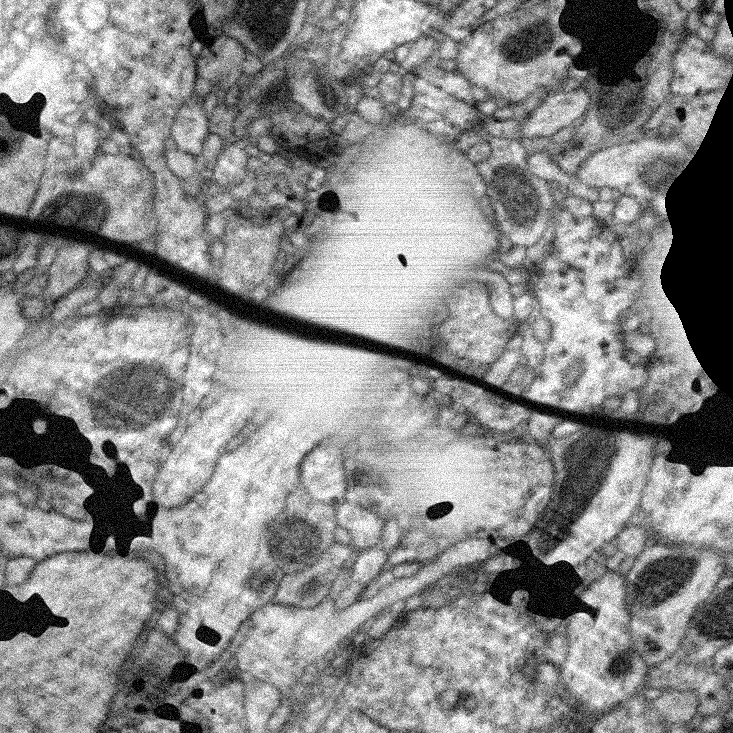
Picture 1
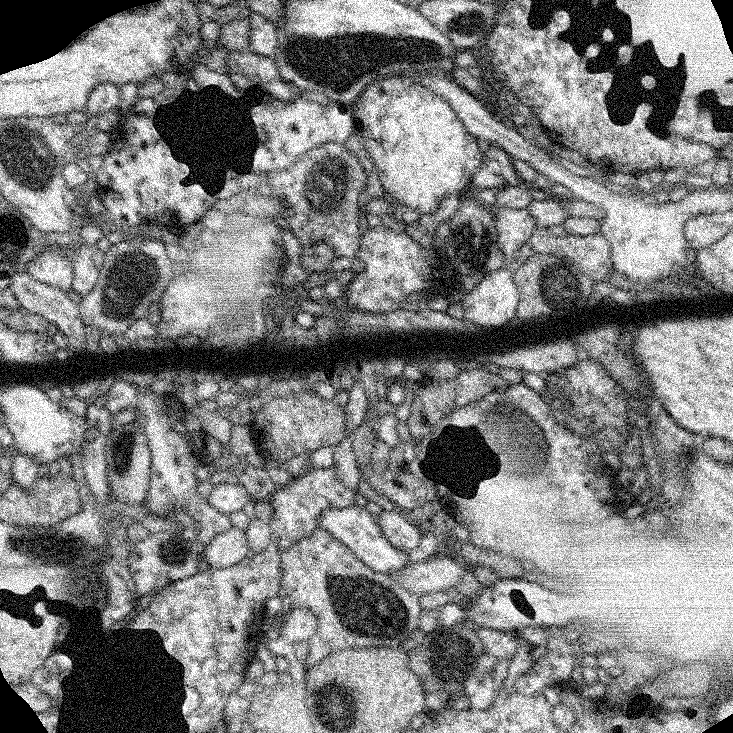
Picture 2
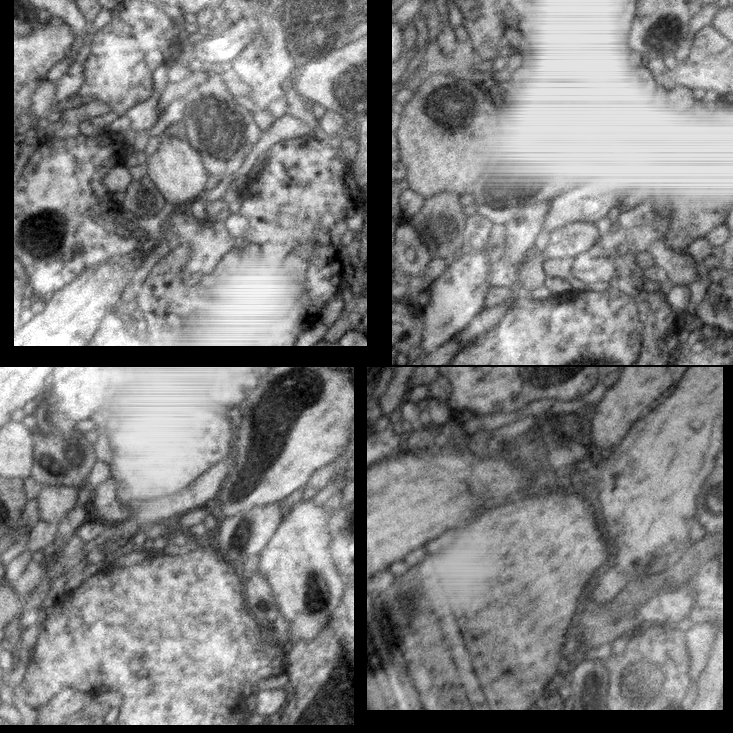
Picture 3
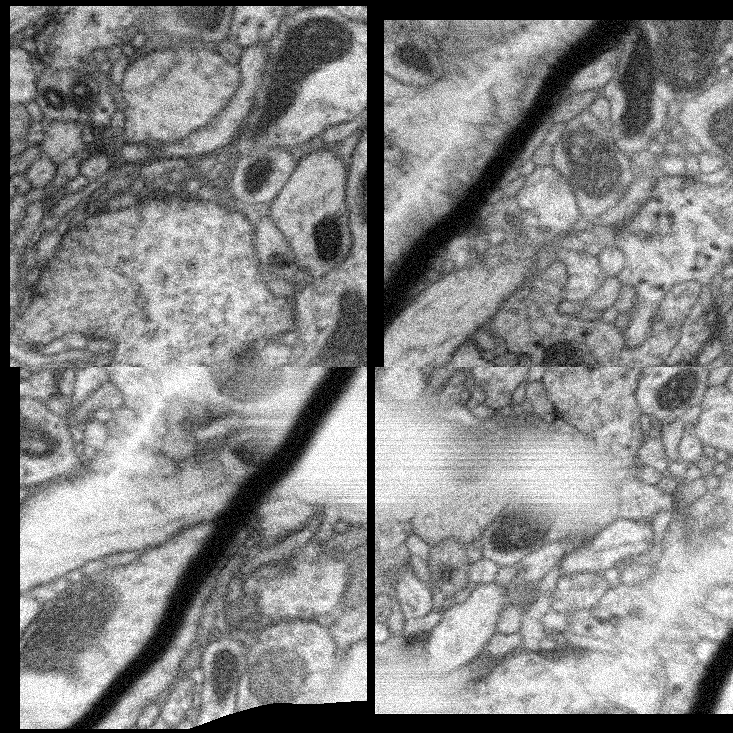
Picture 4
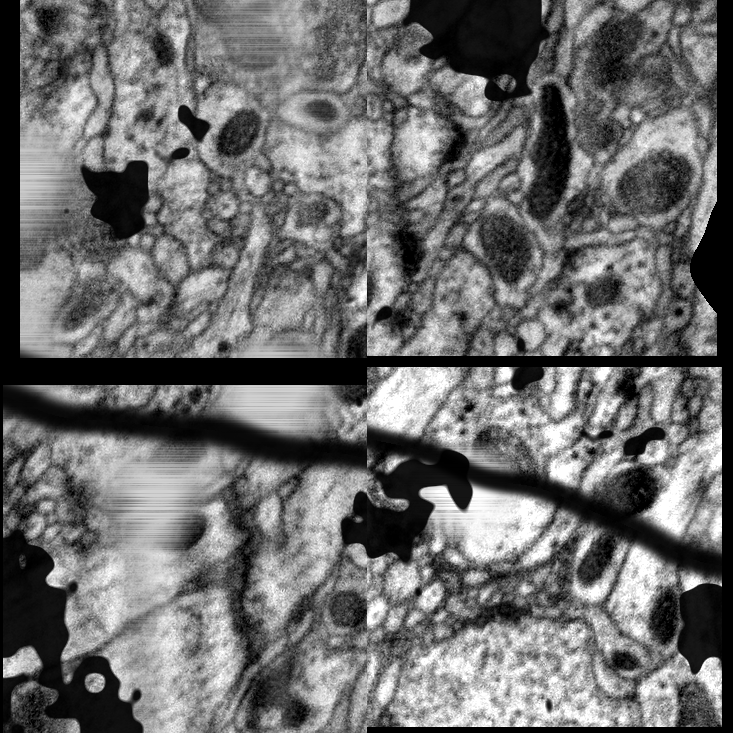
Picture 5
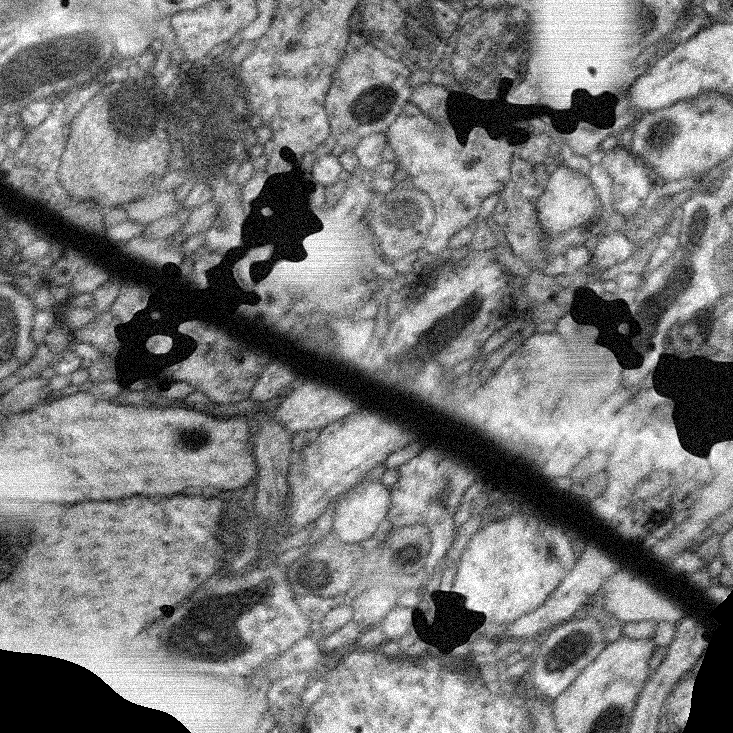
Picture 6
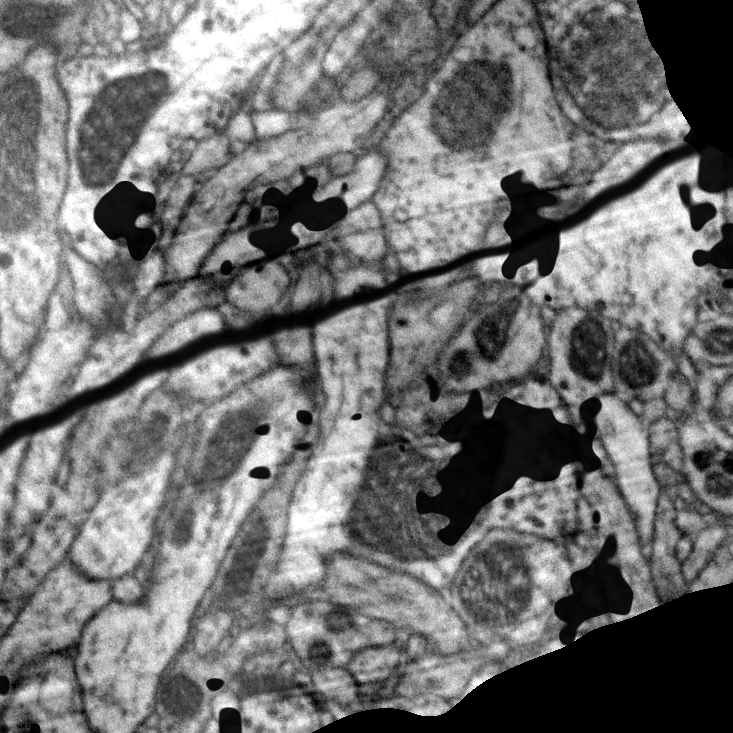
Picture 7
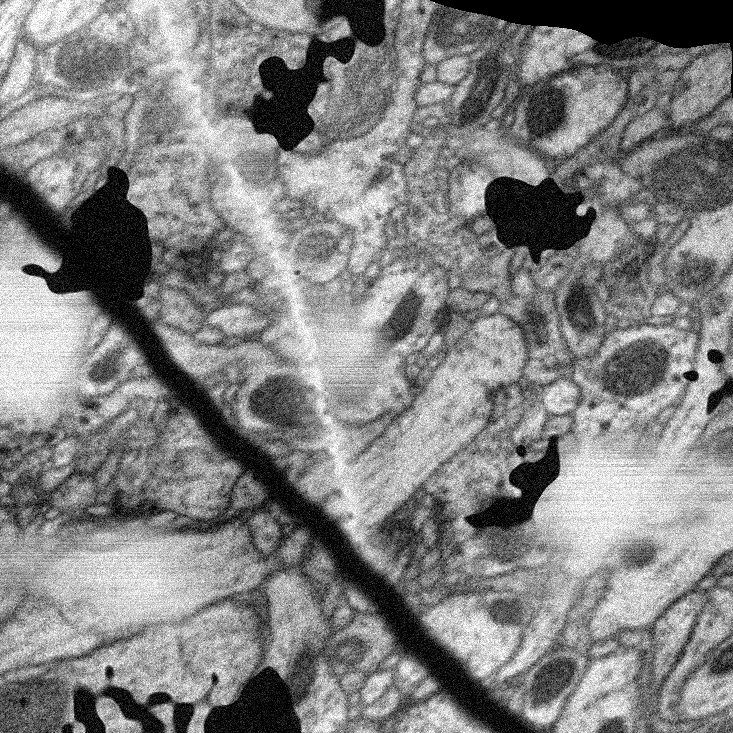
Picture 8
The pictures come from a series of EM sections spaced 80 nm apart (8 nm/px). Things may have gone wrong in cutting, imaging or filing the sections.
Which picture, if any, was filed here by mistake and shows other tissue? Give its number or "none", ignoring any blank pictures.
7

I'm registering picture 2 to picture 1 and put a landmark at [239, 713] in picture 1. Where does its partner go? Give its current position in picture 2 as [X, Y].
[726, 246]

